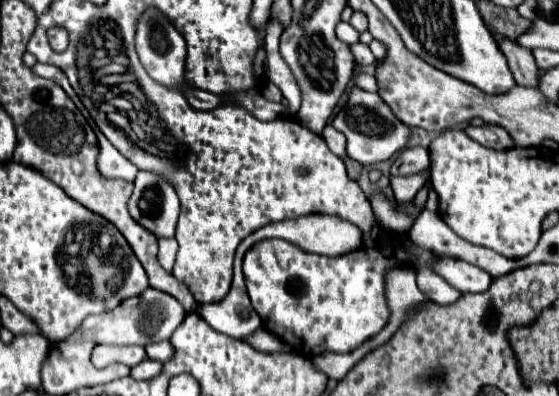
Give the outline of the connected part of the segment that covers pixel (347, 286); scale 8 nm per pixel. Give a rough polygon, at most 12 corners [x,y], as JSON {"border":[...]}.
{"border":[[284,239],[242,263],[264,329],[308,357],[386,319],[384,277],[439,256],[412,242],[340,257]]}

